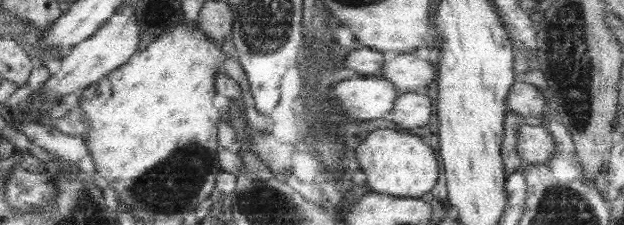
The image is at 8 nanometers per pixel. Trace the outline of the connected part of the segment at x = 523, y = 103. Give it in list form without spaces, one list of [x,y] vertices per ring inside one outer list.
[[[516,81],[507,94],[507,110],[522,118],[535,116],[542,118],[546,98],[532,84]]]

